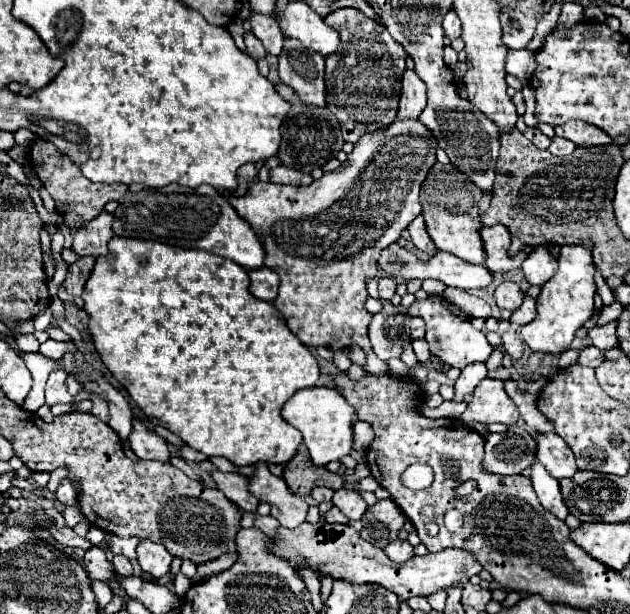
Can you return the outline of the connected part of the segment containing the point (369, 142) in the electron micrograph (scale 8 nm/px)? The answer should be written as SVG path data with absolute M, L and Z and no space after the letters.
M395 119L395 123L387 129L365 133L355 143L343 165L331 173L325 173L307 187L275 185L257 179L249 183L247 193L241 197L231 197L229 191L223 191L233 209L249 221L263 243L263 265L279 275L279 295L273 305L283 313L291 333L295 333L307 347L329 347L331 351L343 351L351 343L357 343L365 353L371 353L367 325L373 315L363 309L367 299L365 279L377 275L381 251L395 243L407 225L421 215L419 187L427 177L427 171L437 161L435 147L435 137L421 121Z

